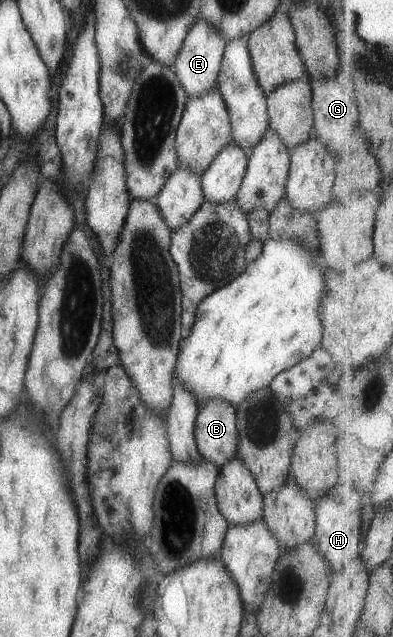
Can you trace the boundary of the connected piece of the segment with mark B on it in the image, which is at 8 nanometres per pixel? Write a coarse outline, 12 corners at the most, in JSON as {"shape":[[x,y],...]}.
{"shape":[[204,402],[198,452],[221,469],[236,456],[237,408]]}

